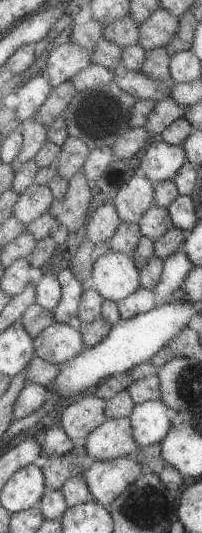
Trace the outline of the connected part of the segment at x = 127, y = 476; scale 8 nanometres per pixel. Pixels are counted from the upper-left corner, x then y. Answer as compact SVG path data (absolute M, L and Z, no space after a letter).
M125 456L110 461L89 461L82 477L92 500L107 506L141 474L138 463Z

